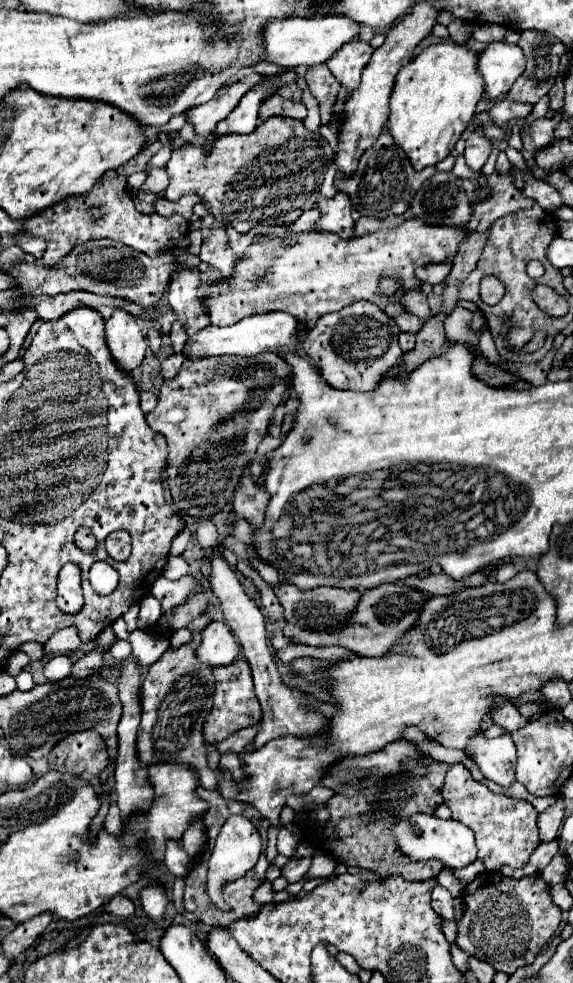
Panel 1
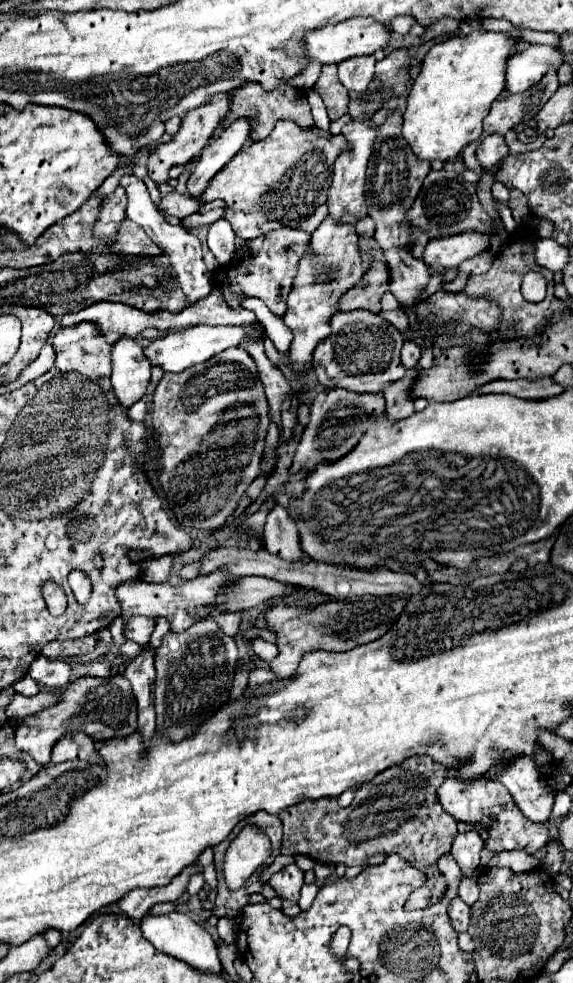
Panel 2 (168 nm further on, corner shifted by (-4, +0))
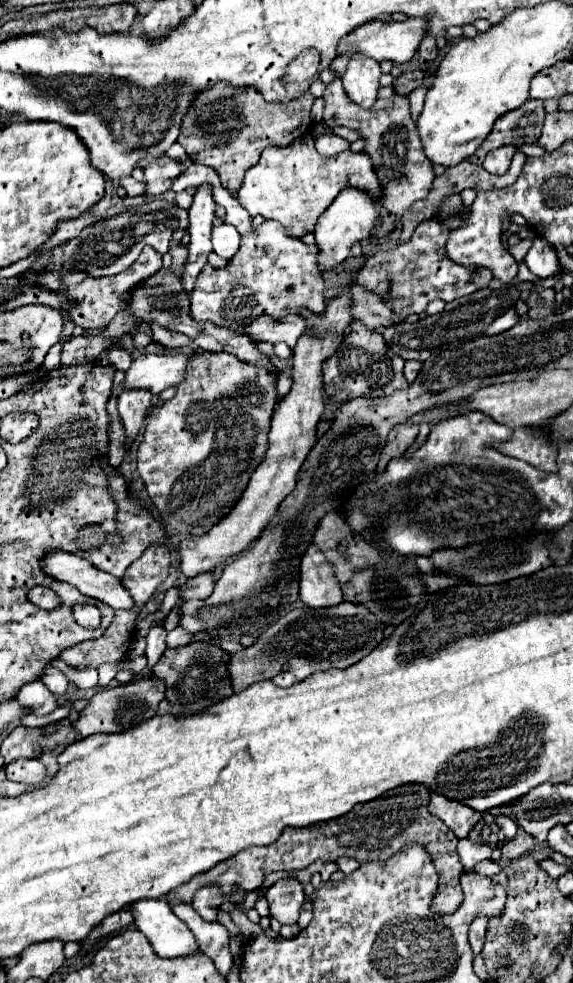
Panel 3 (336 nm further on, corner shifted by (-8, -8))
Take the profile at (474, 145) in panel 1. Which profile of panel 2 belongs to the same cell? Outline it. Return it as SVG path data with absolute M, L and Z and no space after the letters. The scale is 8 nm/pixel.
M497 134L483 138L483 142L477 148L477 160L481 166L487 166L487 168L497 164L505 156L507 156L507 144L503 136L497 136Z

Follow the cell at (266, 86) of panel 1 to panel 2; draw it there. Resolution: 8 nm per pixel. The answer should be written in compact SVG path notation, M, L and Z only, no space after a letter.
M235 120L229 128L225 128L219 138L211 138L203 148L197 168L187 180L187 194L193 198L201 198L209 180L243 148L249 138L249 120Z

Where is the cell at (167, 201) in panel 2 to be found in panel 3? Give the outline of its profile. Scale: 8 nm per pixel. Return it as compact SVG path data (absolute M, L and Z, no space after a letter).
M155 198L141 206L125 208L123 212L111 218L95 222L93 226L85 228L77 238L63 242L53 250L45 252L43 256L39 256L33 262L31 270L43 270L43 268L59 270L59 266L63 266L67 270L85 270L91 276L113 276L129 268L129 264L133 264L133 260L137 260L137 256L141 254L143 246L153 246L157 252L165 254L169 250L171 234L179 228L181 230L187 228L187 224L189 224L187 210L179 208L177 204L169 204L167 200Z

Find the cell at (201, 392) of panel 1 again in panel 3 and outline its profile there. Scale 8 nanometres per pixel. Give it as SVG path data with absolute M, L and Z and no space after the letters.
M217 352L213 356L197 356L197 360L189 364L189 376L185 376L175 396L153 406L143 442L139 444L137 470L145 482L149 498L159 508L167 526L187 536L205 534L219 522L219 518L231 512L247 488L251 474L265 458L275 398L275 380L267 370L253 368L229 352Z

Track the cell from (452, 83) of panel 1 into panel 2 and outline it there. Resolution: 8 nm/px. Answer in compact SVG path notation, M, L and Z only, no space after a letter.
M477 30L435 44L427 52L403 114L403 136L417 158L445 162L455 158L467 144L479 140L483 118L505 90L505 60L513 56L517 44L519 38L513 34Z

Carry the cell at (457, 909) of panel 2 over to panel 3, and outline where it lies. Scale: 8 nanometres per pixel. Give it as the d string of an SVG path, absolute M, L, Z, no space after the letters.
M477 916L469 926L469 942L471 942L471 948L475 954L479 954L483 948L485 930L487 930L487 918L485 916Z

